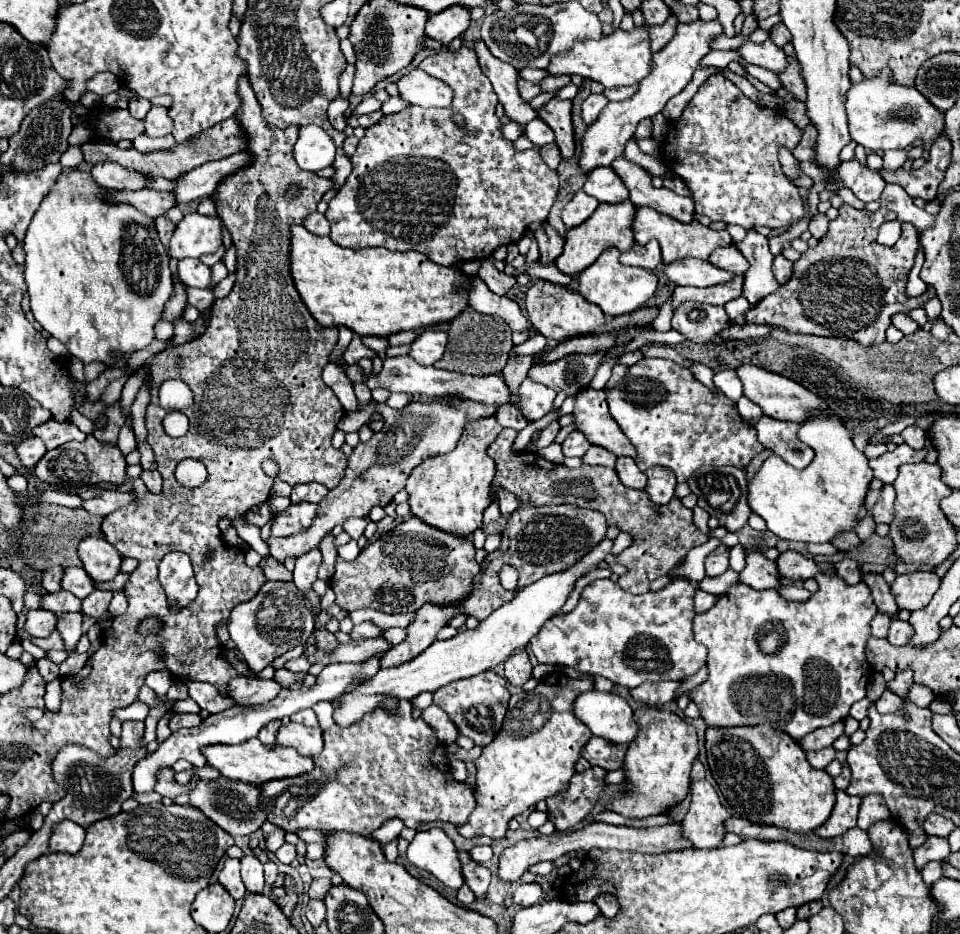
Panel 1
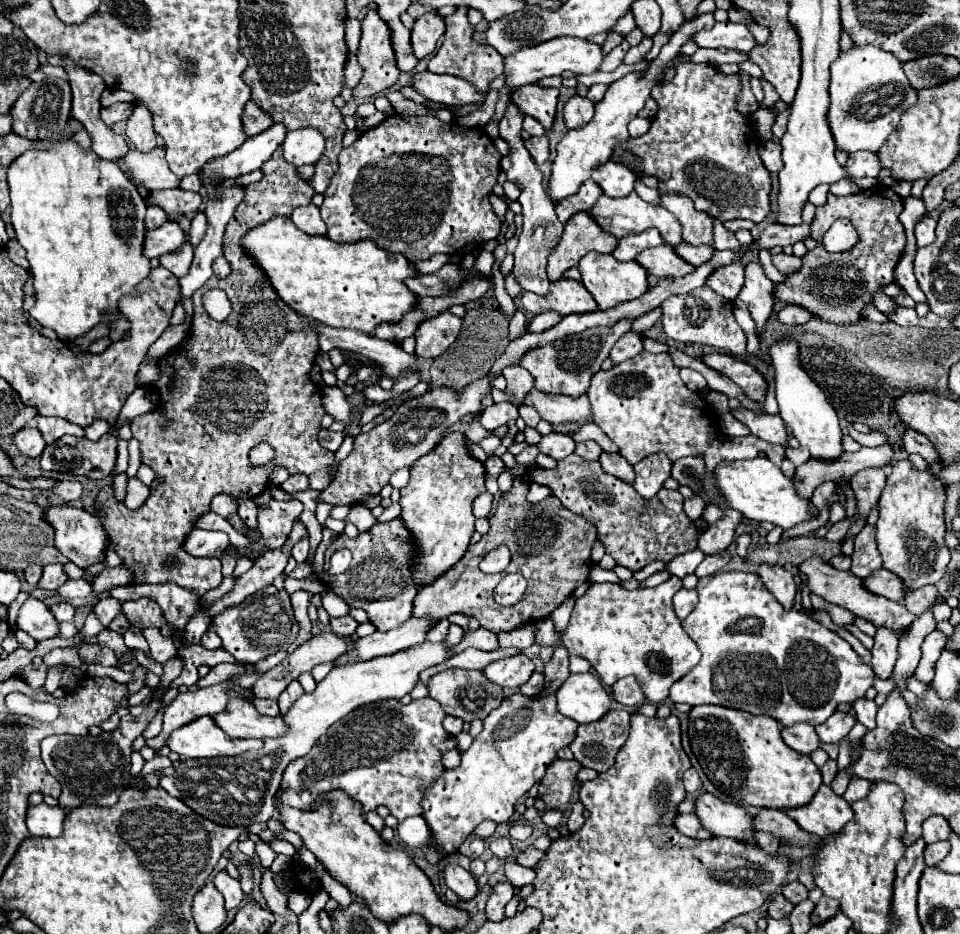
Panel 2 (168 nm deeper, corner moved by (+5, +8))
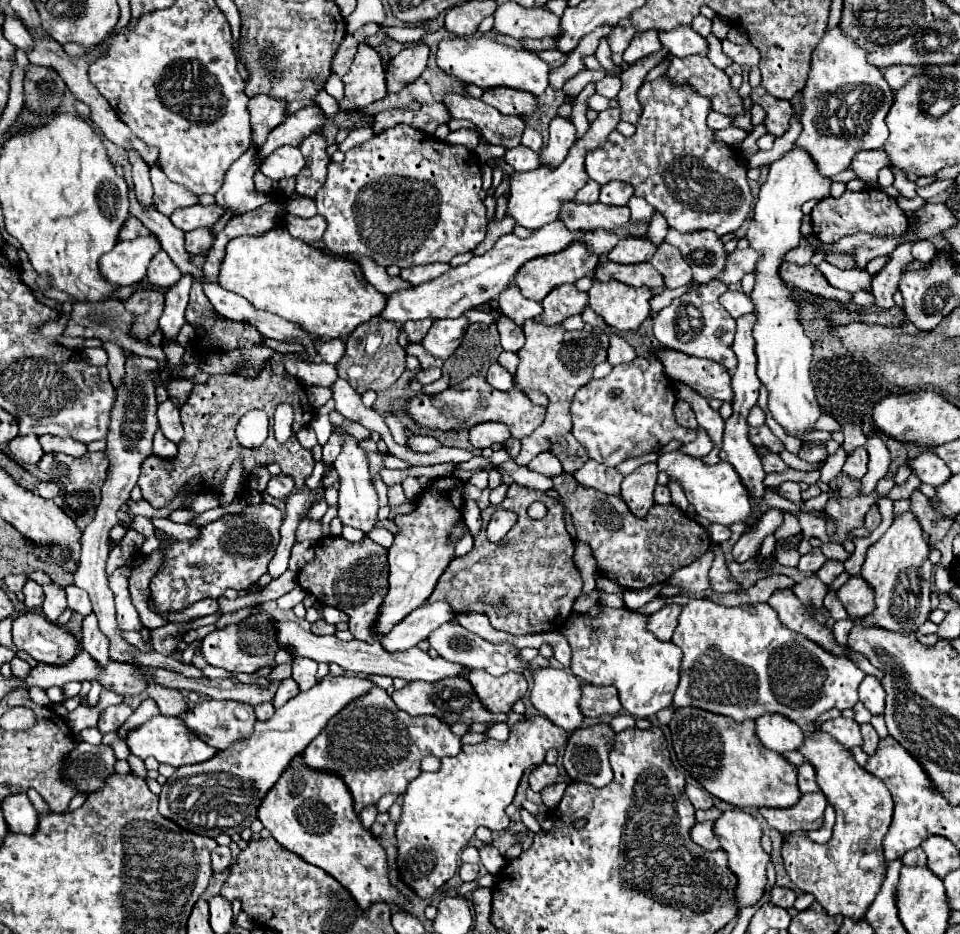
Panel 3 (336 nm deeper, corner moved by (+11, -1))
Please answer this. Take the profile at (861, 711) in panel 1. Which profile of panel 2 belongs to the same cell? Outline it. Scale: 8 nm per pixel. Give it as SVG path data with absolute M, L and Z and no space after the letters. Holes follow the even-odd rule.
M861 697L861 699L857 699L857 701L853 703L853 709L855 709L855 713L857 713L857 721L861 721L867 729L875 727L875 713L877 713L875 701L869 701L869 699Z

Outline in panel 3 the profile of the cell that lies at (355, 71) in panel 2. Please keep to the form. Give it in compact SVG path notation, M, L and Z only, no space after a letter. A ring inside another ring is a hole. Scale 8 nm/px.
M347 34L345 38L343 38L343 42L339 44L339 48L337 48L337 54L333 56L333 72L341 78L343 76L343 72L349 72L349 66L351 66L351 62L353 62L353 58L355 58L355 54L357 54L357 46L359 46L359 42L353 38L353 34Z

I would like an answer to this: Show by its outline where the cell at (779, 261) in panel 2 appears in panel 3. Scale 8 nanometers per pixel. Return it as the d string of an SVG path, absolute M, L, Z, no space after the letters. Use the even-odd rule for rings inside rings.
M783 262L781 278L783 278L785 284L789 284L797 290L805 290L805 292L811 292L811 294L827 298L827 300L835 300L835 302L843 302L843 304L847 304L851 300L849 292L833 288L827 282L827 278L819 272L819 268L813 266L813 264Z

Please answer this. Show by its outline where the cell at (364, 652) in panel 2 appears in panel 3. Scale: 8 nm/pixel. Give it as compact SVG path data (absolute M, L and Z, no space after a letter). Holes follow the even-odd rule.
M431 602L423 604L411 616L407 616L401 624L397 624L387 636L381 638L381 644L387 650L407 650L425 640L435 628L455 618L453 608L447 602Z

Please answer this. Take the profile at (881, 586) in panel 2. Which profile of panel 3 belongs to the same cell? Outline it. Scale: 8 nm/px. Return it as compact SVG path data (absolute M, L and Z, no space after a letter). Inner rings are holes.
M861 576L849 578L837 590L837 598L845 606L847 614L853 616L853 618L863 618L863 616L867 616L867 612L871 612L873 592L867 588L867 582L863 582Z

